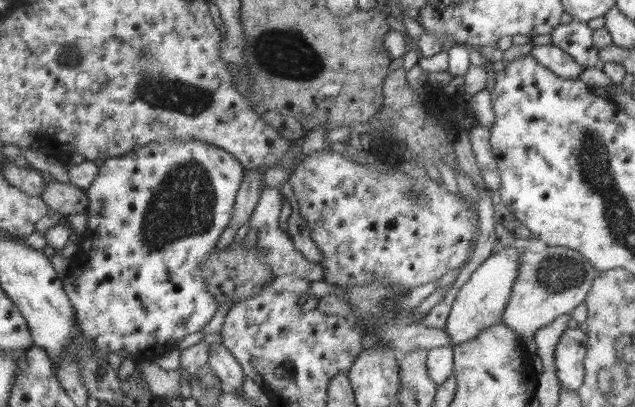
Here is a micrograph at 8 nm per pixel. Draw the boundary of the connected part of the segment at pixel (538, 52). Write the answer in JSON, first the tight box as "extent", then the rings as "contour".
{"extent":[530,45,585,79],"contour":[[[556,45],[533,46],[530,56],[535,57],[541,65],[546,66],[549,71],[563,79],[577,79],[585,70],[568,53],[559,49]]]}

